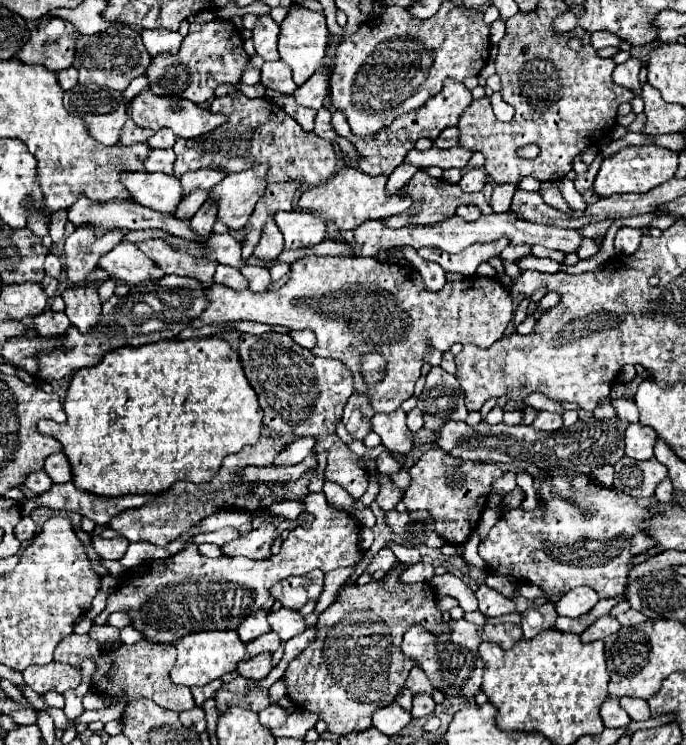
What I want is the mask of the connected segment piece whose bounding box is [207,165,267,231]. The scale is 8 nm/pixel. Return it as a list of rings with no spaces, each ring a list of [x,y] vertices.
[[[257,165],[241,173],[229,173],[213,189],[207,201],[217,205],[217,221],[225,223],[231,231],[239,231],[253,211],[259,197],[265,193],[267,165]]]

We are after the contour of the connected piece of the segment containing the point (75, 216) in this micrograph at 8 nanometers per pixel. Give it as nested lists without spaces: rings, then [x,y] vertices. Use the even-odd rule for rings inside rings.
[[[77,197],[75,205],[71,205],[71,209],[67,211],[67,217],[73,225],[83,225],[83,223],[91,223],[97,227],[97,237],[103,235],[105,231],[109,229],[115,229],[115,227],[121,227],[121,229],[149,229],[149,227],[155,227],[155,229],[165,229],[169,231],[171,235],[177,235],[177,237],[185,237],[185,239],[193,239],[193,241],[199,241],[193,231],[189,231],[189,223],[185,221],[179,221],[175,219],[173,215],[161,215],[157,211],[151,211],[149,207],[143,207],[139,203],[133,203],[131,199],[121,199],[121,201],[107,201],[105,205],[101,203],[95,203],[95,201],[89,201],[89,197]]]

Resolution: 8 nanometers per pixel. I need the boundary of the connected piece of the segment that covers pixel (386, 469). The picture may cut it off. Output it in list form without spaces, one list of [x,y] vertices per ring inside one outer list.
[[[383,451],[383,453],[379,455],[379,459],[377,459],[377,471],[379,471],[379,473],[383,473],[383,475],[393,475],[393,473],[397,473],[397,471],[401,471],[401,469],[403,469],[401,461],[397,461],[397,459],[391,455],[391,451]]]

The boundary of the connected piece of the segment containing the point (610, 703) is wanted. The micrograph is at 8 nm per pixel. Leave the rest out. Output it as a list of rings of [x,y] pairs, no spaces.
[[[607,699],[601,705],[601,719],[603,719],[605,727],[623,727],[623,725],[627,725],[631,721],[617,699]]]

